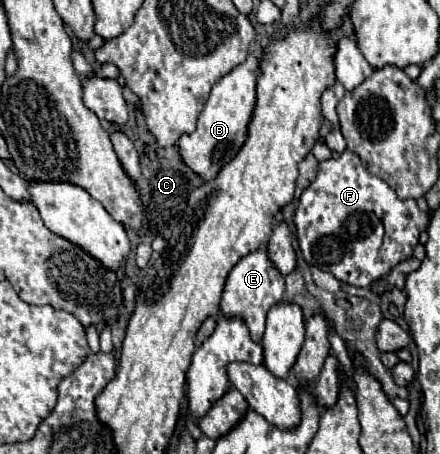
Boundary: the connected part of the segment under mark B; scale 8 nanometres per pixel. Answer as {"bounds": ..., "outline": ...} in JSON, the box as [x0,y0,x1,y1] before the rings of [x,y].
{"bounds":[178,55,258,181],"outline":[[[250,55],[242,65],[238,65],[234,71],[230,71],[212,87],[210,97],[198,115],[196,131],[184,133],[180,137],[178,141],[180,157],[204,181],[214,179],[218,175],[218,169],[222,169],[222,165],[226,165],[226,161],[230,161],[242,147],[242,141],[246,139],[246,125],[250,123],[250,113],[254,109],[256,79],[258,79],[258,59]]]}

